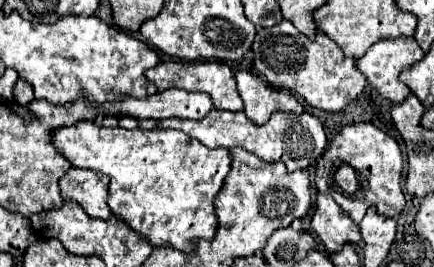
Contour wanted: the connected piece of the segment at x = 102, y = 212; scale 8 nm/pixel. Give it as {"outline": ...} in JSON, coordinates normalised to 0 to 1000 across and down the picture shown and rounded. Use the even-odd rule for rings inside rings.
{"outline":[[[161,625],[138,670],[143,745],[147,753],[180,753],[207,813],[249,820],[258,805],[258,790],[244,760],[249,678],[253,678],[253,663],[240,648]]]}

